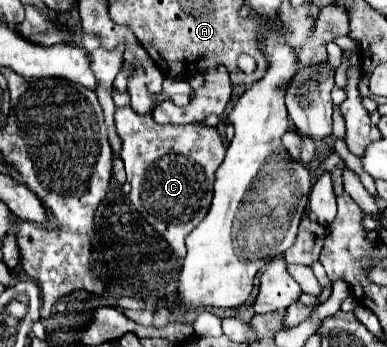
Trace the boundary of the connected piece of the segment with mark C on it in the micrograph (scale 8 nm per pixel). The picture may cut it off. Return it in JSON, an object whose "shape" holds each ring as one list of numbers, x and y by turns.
{"shape":[[132,107,116,109,114,125,122,139,118,157,124,161,128,183,132,185,132,205,172,245,174,253,184,257,184,239,206,217,212,203,214,173,226,155,220,133,198,123,160,125,154,123,152,115,138,115]]}

